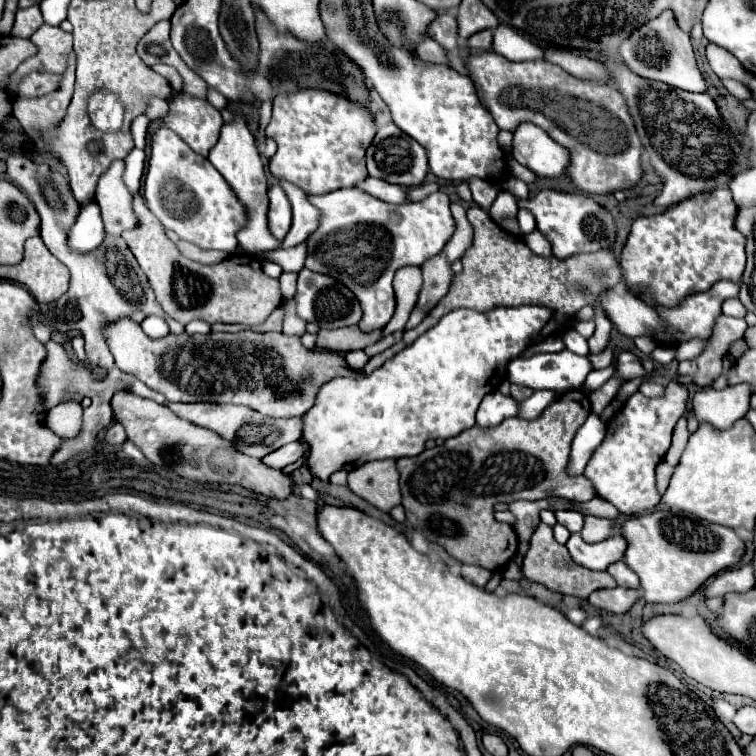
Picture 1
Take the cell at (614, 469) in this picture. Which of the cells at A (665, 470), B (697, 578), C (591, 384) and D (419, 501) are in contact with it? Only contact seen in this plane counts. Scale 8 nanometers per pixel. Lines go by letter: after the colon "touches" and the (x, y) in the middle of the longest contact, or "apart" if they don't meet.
A: touches (655, 479)
B: touches (644, 511)
C: apart
D: touches (590, 483)

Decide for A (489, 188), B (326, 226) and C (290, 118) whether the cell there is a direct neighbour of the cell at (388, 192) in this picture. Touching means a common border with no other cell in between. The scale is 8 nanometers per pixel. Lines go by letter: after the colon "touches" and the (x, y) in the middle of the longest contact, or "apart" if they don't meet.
A: apart
B: touches (378, 198)
C: touches (360, 180)

